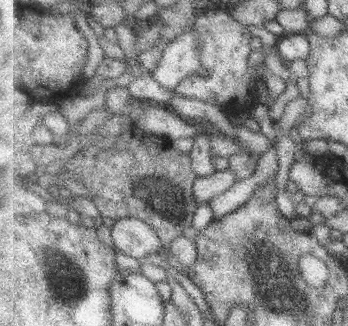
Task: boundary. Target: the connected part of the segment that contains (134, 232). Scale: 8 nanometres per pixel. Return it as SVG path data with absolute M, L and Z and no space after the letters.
M121 218L112 228L112 236L117 251L129 257L136 258L140 262L145 262L148 259L148 255L160 253L164 245L154 227L138 218Z

